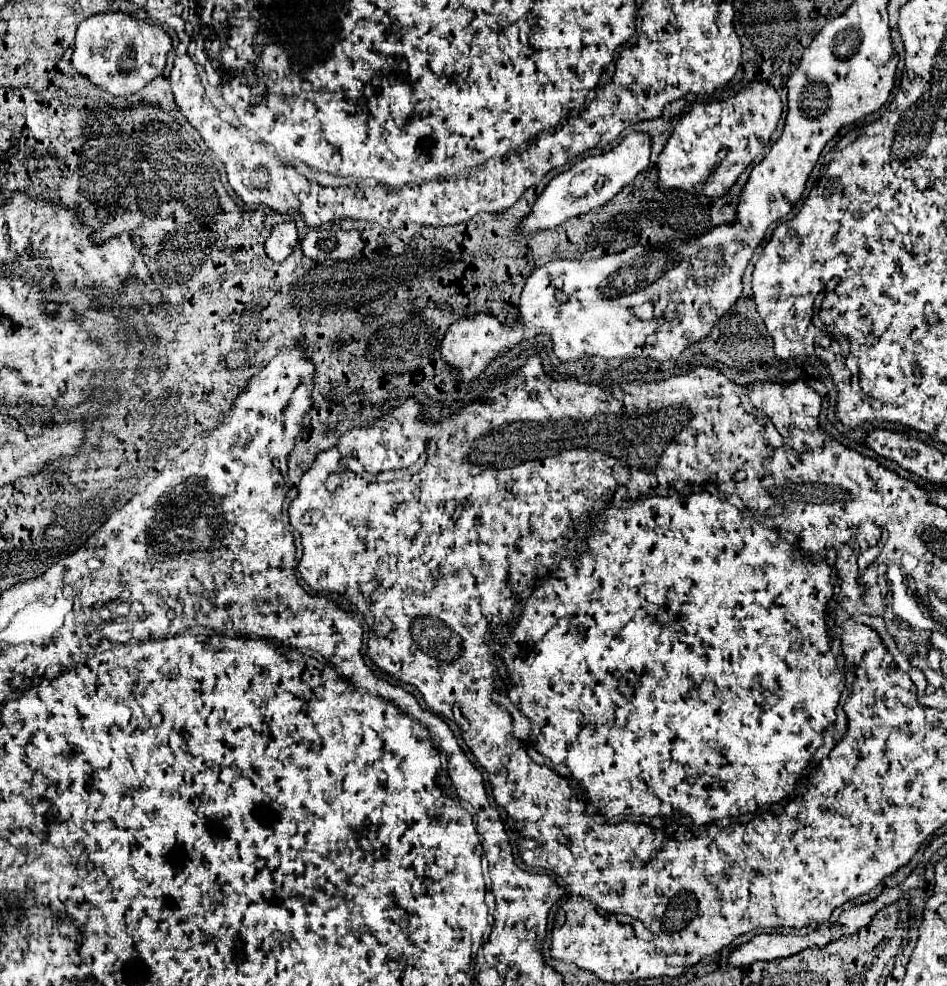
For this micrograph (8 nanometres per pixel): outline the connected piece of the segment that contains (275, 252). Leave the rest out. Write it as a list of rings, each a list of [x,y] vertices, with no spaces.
[[[292,218],[284,220],[282,224],[278,224],[272,234],[266,240],[266,254],[274,260],[274,262],[284,262],[294,246],[298,242],[298,230],[296,230],[296,222]]]

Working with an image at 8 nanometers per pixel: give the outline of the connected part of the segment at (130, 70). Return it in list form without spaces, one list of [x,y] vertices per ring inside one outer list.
[[[102,12],[90,16],[78,26],[72,64],[82,76],[88,76],[100,88],[116,96],[130,96],[162,76],[166,54],[172,48],[170,44],[172,40],[168,32],[160,26],[136,20],[124,12]]]

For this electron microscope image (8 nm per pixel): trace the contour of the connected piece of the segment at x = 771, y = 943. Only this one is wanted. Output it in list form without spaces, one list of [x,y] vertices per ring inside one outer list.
[[[820,926],[808,934],[756,934],[748,944],[736,948],[730,954],[728,962],[730,966],[748,966],[758,960],[770,962],[788,958],[808,948],[824,948],[830,942],[834,942],[830,926]]]

